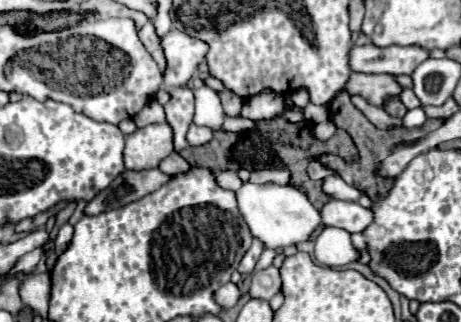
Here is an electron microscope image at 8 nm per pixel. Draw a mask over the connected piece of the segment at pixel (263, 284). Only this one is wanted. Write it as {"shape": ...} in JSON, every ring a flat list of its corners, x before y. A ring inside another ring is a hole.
{"shape":[[268,266,264,270,256,270,250,276,250,288,248,288,250,298,270,300,276,292,280,292,280,272,278,272,278,268]]}

